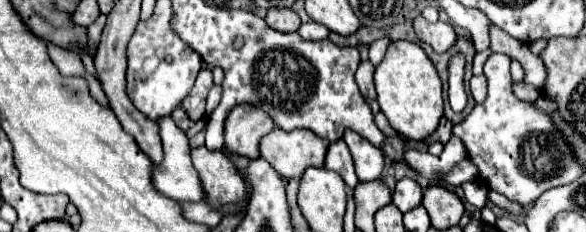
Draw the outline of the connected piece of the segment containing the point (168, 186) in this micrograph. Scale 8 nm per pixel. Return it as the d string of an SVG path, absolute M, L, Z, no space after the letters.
M164 116L162 120L158 120L160 126L160 136L162 136L162 144L164 144L164 160L162 164L154 166L154 186L156 190L160 190L164 196L174 198L176 202L206 202L206 192L198 180L198 172L192 166L190 160L190 146L188 146L188 138L182 130L178 130L178 126L174 124L174 120L170 116Z

